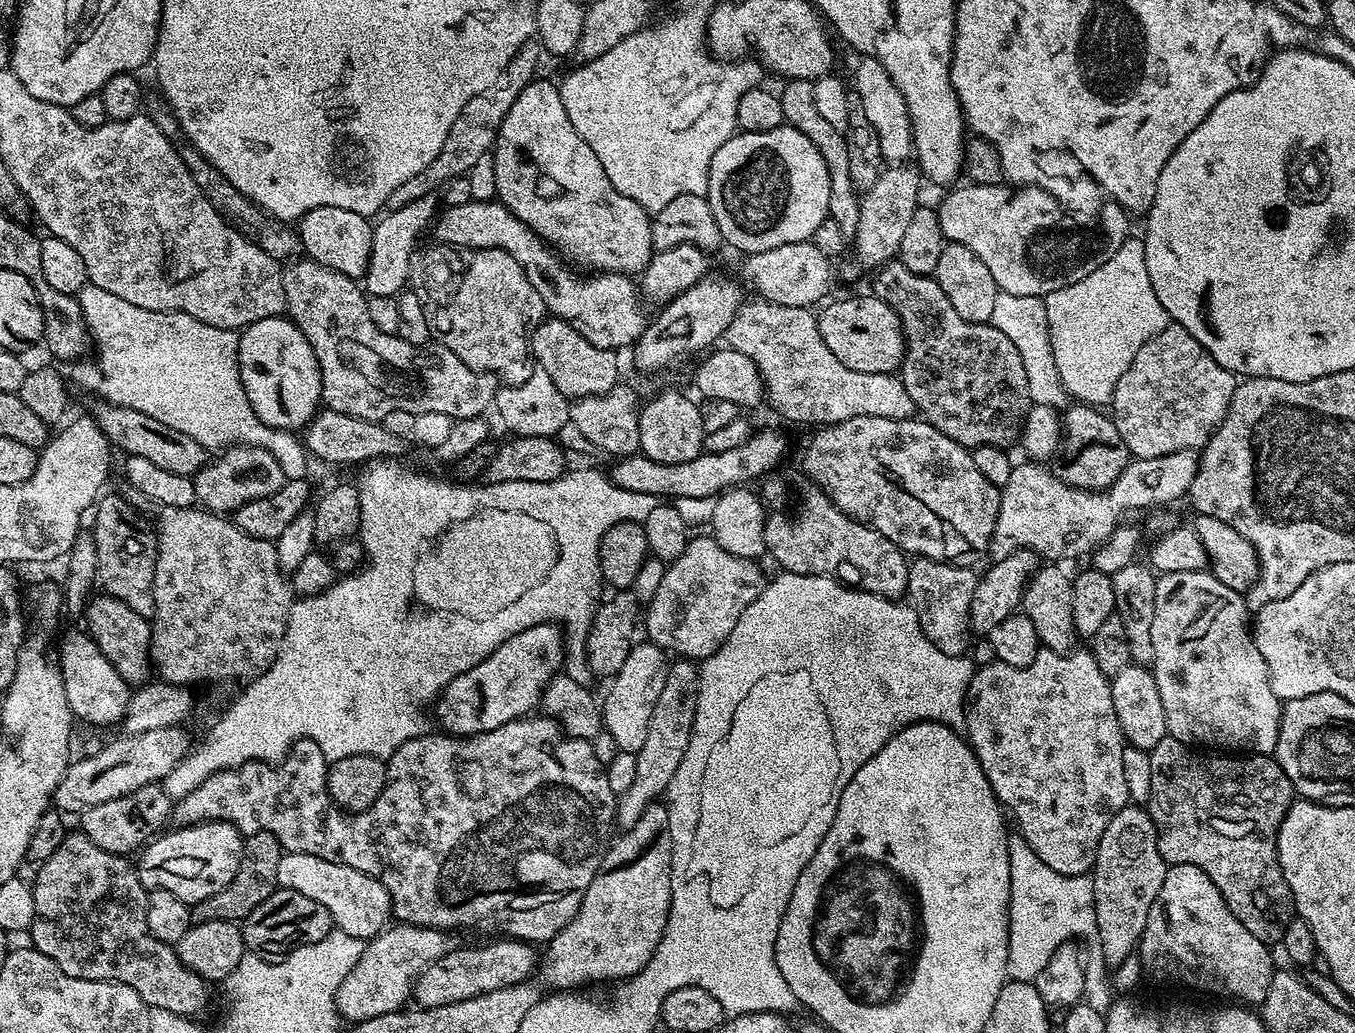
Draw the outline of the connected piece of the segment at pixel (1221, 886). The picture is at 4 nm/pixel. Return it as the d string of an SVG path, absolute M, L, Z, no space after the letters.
M1166 735L1156 746L1148 752L1150 758L1150 798L1146 805L1150 818L1156 827L1156 837L1158 838L1158 850L1162 854L1164 863L1171 866L1173 864L1189 864L1190 866L1198 866L1198 870L1202 870L1210 878L1210 882L1214 882L1214 886L1218 886L1218 890L1222 894L1222 898L1226 898L1226 906L1230 906L1230 910L1234 914L1234 918L1238 918L1238 922L1242 922L1242 926L1246 926L1246 930L1250 930L1250 934L1254 934L1254 938L1258 938L1263 944L1272 946L1274 942L1283 941L1286 926L1290 926L1290 922L1294 919L1294 905L1292 903L1292 891L1284 877L1284 871L1280 865L1280 855L1278 854L1278 834L1282 822L1286 818L1288 808L1294 802L1294 789L1290 778L1286 778L1286 774L1282 770L1282 766L1274 758L1269 758L1264 754L1250 754L1246 756L1246 760L1235 760L1232 754L1214 754L1210 760L1200 760L1203 751L1193 750L1189 745L1183 744L1180 740L1175 740L1172 736Z

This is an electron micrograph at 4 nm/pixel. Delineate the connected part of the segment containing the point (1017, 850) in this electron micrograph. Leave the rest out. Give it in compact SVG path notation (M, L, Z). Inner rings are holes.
M1019 834L1009 835L1008 853L1010 854L1010 876L1020 874L1024 876L1022 884L1010 882L1010 900L1020 898L1022 914L1008 914L1014 918L1032 920L1032 932L1028 938L1028 956L1034 954L1036 958L1044 958L1044 954L1055 953L1057 947L1075 941L1075 936L1096 935L1096 915L1094 914L1094 886L1091 875L1067 876L1052 870L1050 866L1038 858L1038 854ZM1028 914L1028 916L1026 916Z

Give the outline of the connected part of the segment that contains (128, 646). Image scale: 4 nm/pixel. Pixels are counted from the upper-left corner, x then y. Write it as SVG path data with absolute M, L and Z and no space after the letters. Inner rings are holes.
M96 594L89 599L86 609L88 618L87 635L102 650L102 654L122 674L122 678L130 686L140 686L149 679L150 672L150 645L152 644L152 629L149 621L138 618L126 602L107 594ZM100 595L100 596L99 596ZM148 676L148 677L147 677Z

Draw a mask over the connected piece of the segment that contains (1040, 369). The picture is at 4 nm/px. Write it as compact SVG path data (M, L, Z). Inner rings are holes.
M997 291L994 298L994 314L990 323L998 330L1002 330L1003 334L1014 342L1015 349L1021 354L1033 401L1047 401L1049 399L1048 391L1060 384L1060 375L1056 369L1054 354L1050 346L1050 330L1043 299L1038 296L1023 296L1022 294Z

